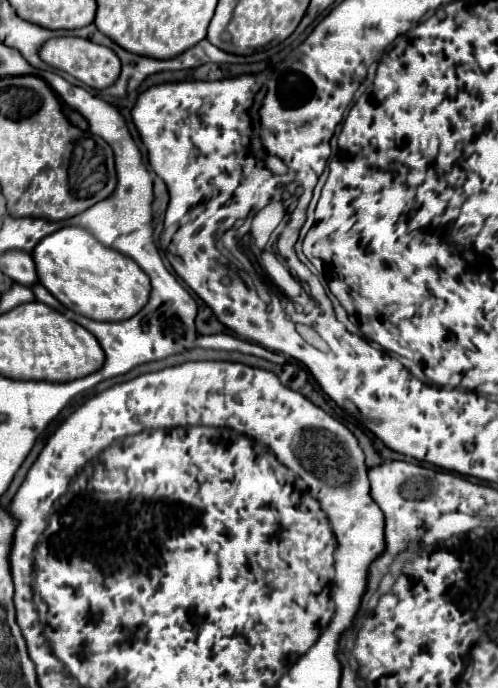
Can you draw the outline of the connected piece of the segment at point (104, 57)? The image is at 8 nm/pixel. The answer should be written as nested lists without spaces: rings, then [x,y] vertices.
[[[60,36],[60,38],[52,38],[48,40],[42,50],[40,50],[40,58],[49,66],[54,66],[70,76],[74,76],[76,80],[84,82],[90,88],[104,88],[104,84],[114,84],[118,74],[120,74],[120,60],[118,56],[100,44],[94,44],[86,38],[76,38],[76,36]]]

